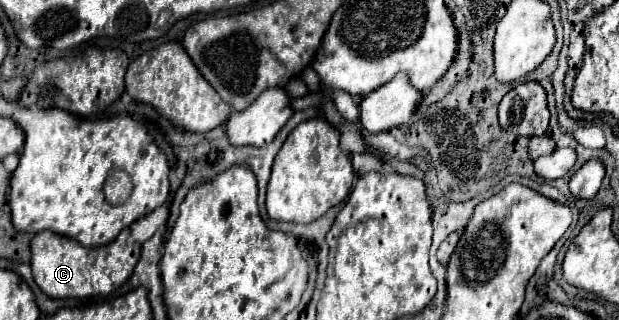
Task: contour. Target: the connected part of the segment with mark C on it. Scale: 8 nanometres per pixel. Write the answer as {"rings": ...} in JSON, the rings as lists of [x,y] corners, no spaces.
{"rings":[[[130,228],[122,230],[122,234],[110,242],[110,246],[100,248],[84,248],[80,242],[54,234],[40,232],[32,240],[32,274],[36,284],[50,298],[82,298],[82,296],[108,296],[116,288],[120,288],[126,278],[134,272],[134,266],[140,258],[142,246],[132,240]]]}

